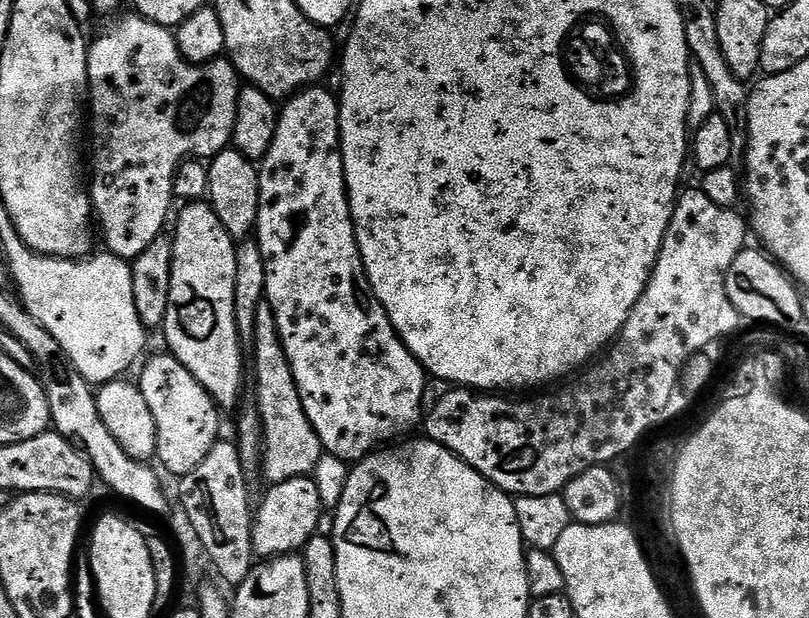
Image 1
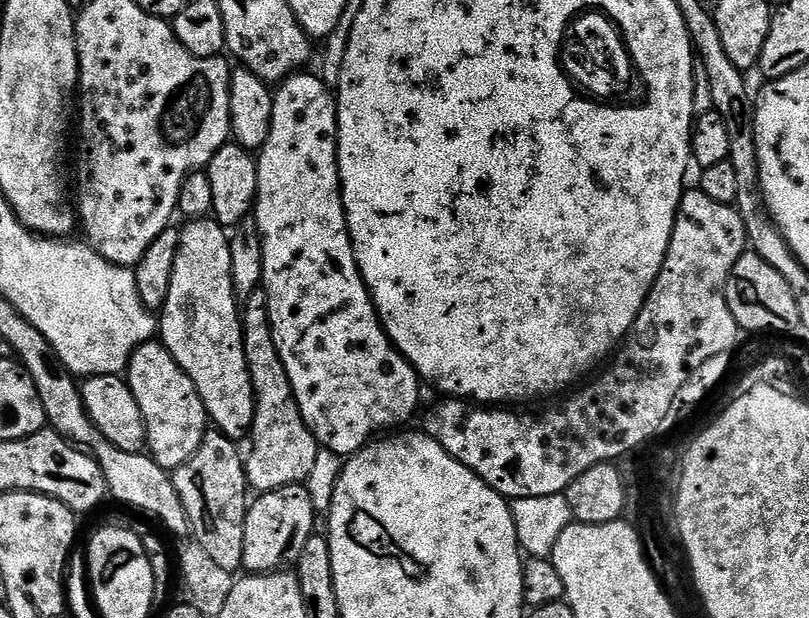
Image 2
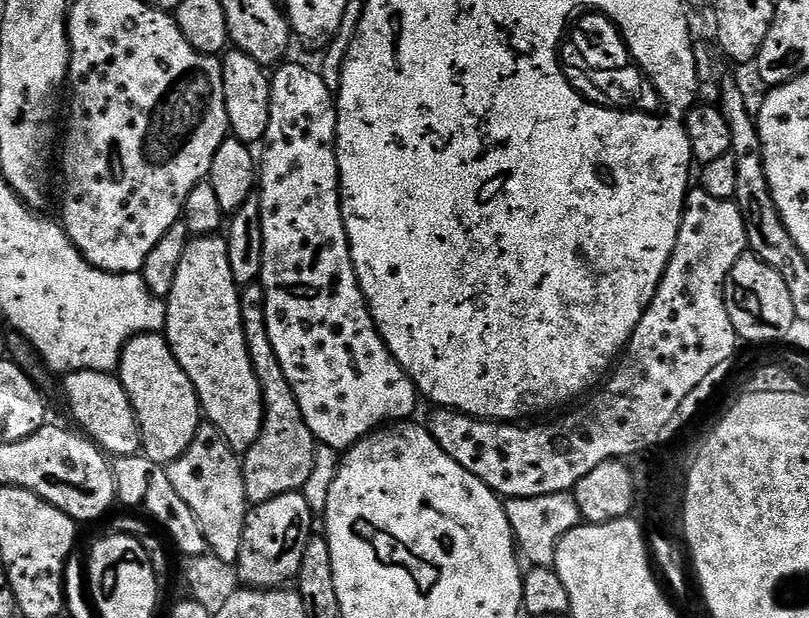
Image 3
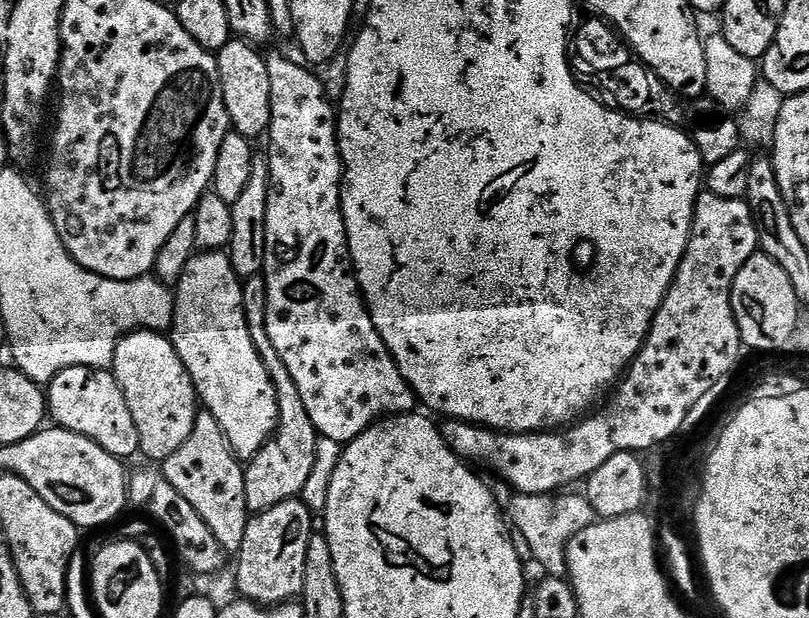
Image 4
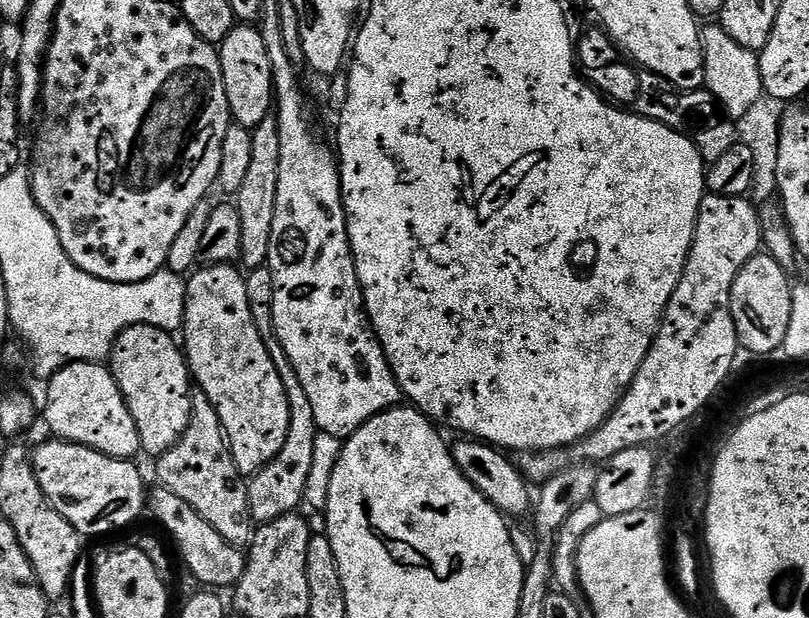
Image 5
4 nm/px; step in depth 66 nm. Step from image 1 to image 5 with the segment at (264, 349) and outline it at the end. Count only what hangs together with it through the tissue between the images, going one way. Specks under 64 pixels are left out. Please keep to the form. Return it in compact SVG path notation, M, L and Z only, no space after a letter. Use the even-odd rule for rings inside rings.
M267 266L253 268L246 276L246 298L250 298L250 314L254 318L254 326L258 326L258 334L262 334L262 342L266 342L266 350L270 358L274 358L274 366L278 366L278 378L282 378L282 386L286 386L286 398L290 408L290 428L286 434L286 444L270 463L247 481L250 514L257 525L270 522L286 514L297 511L304 504L304 493L309 491L308 479L314 474L310 466L318 459L314 450L314 438L318 431L314 422L314 409L310 406L310 398L306 398L306 390L302 390L302 382L298 382L298 374L294 374L294 366L290 366L290 358L286 358L286 350L276 337L272 325L272 307L274 306L274 278Z

